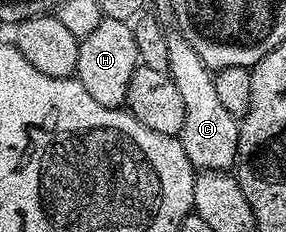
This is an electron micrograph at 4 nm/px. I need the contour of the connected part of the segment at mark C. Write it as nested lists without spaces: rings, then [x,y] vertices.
[[[168,32],[167,38],[169,80],[175,84],[177,91],[181,91],[181,99],[185,99],[185,123],[178,135],[180,143],[185,147],[185,155],[189,155],[189,163],[195,166],[196,170],[230,170],[239,155],[239,121],[229,115],[228,109],[221,104],[221,98],[217,96],[215,73],[203,62],[201,55],[197,55],[197,51],[189,47],[189,43],[179,32]]]

